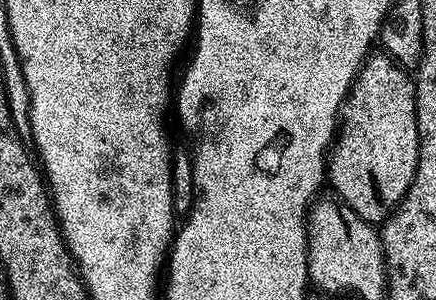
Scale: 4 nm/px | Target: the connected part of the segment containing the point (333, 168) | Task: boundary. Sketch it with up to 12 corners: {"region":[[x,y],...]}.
{"region":[[386,53],[343,103],[326,182],[382,224],[419,160],[415,81]]}

